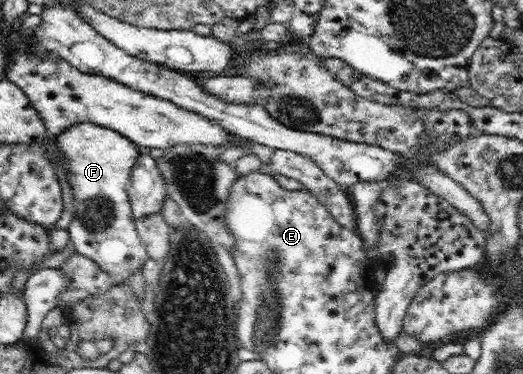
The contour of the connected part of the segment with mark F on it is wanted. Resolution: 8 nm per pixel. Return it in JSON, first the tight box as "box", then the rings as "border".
{"box":[56,122,149,284],"border":[[[88,122],[62,131],[56,145],[64,156],[66,177],[75,198],[76,210],[67,229],[76,252],[91,258],[113,276],[114,284],[126,283],[149,258],[135,227],[127,192],[132,167],[141,154],[137,144],[114,129]]]}

